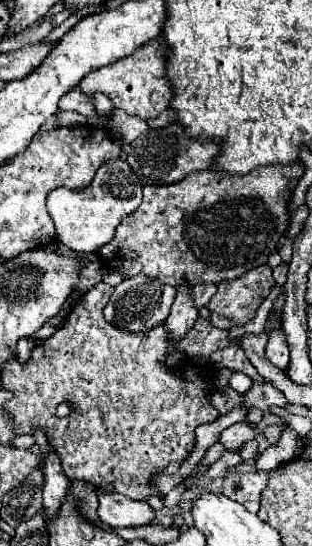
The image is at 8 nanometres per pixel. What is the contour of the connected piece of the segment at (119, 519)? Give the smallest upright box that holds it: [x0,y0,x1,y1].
[98,491,154,527]

